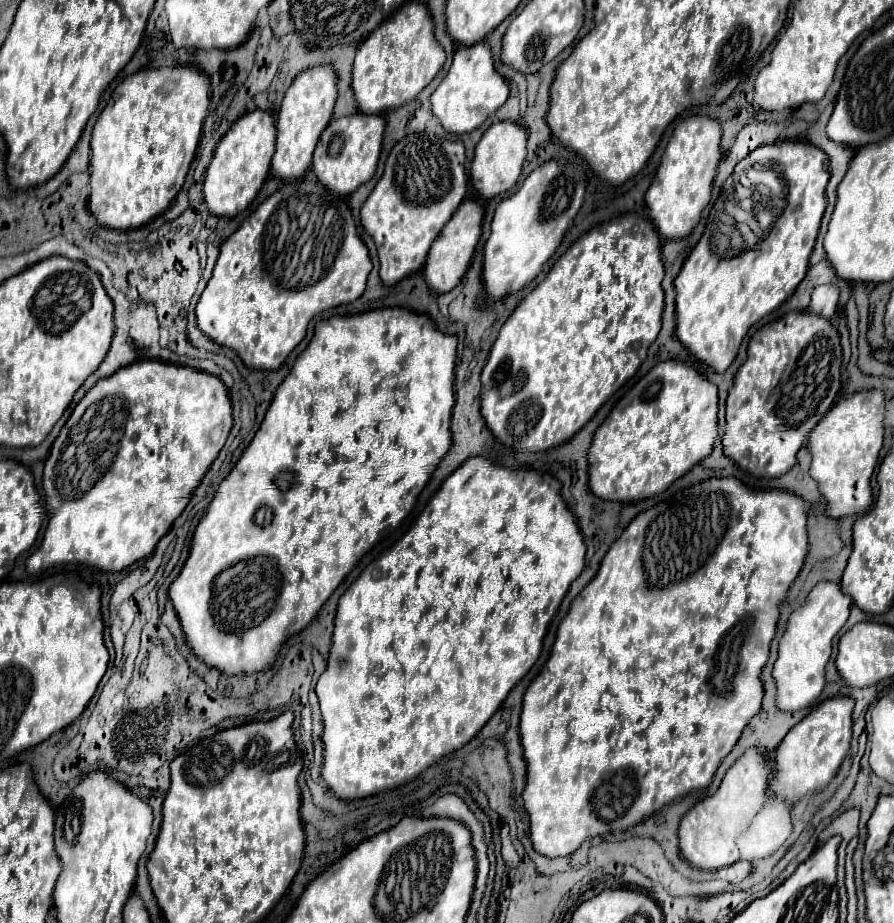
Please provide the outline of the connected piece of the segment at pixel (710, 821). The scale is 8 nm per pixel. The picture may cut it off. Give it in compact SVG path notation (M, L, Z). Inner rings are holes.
M748 749L724 775L718 791L700 803L696 803L680 821L678 837L680 837L680 853L692 863L696 869L720 869L724 865L732 865L738 861L740 851L736 845L736 837L740 835L740 823L746 817L752 817L766 803L776 801L768 793L768 777L770 765L758 749Z

